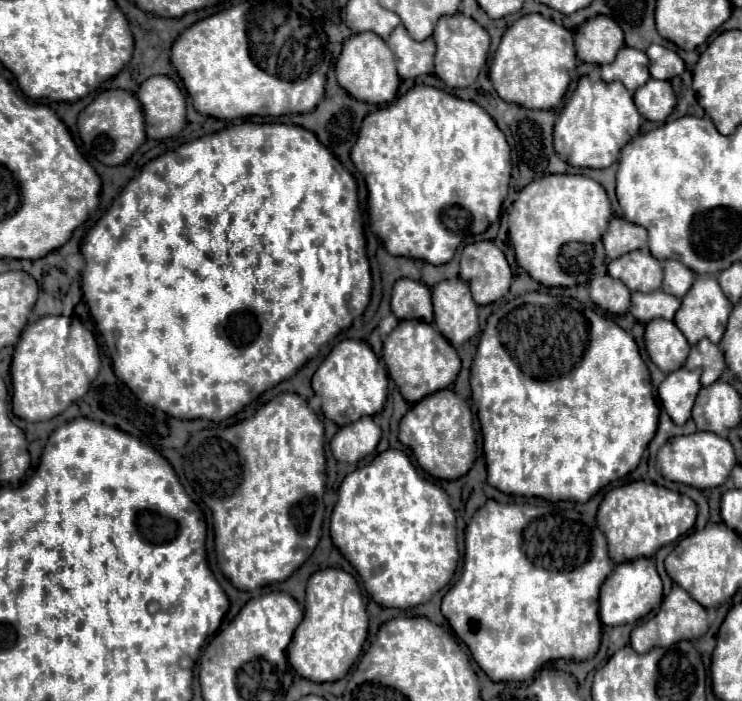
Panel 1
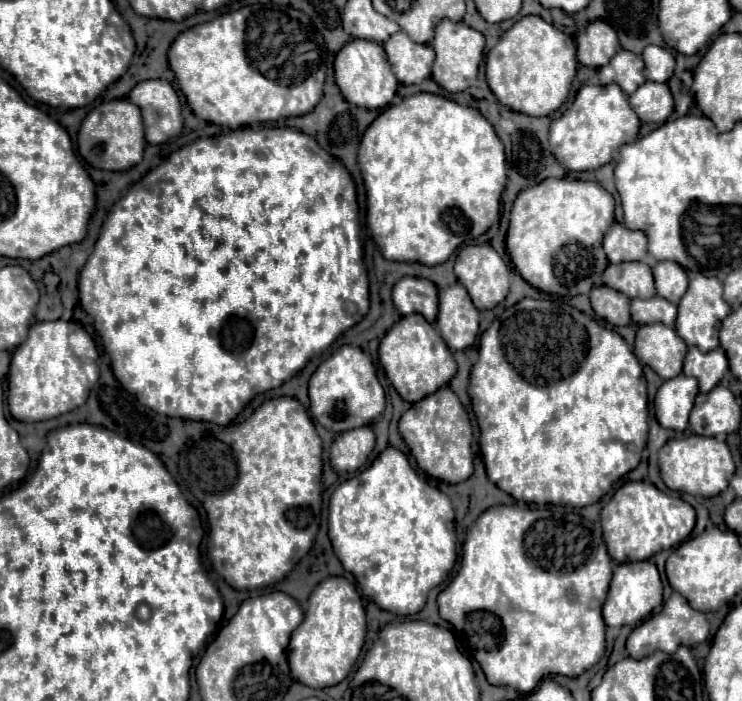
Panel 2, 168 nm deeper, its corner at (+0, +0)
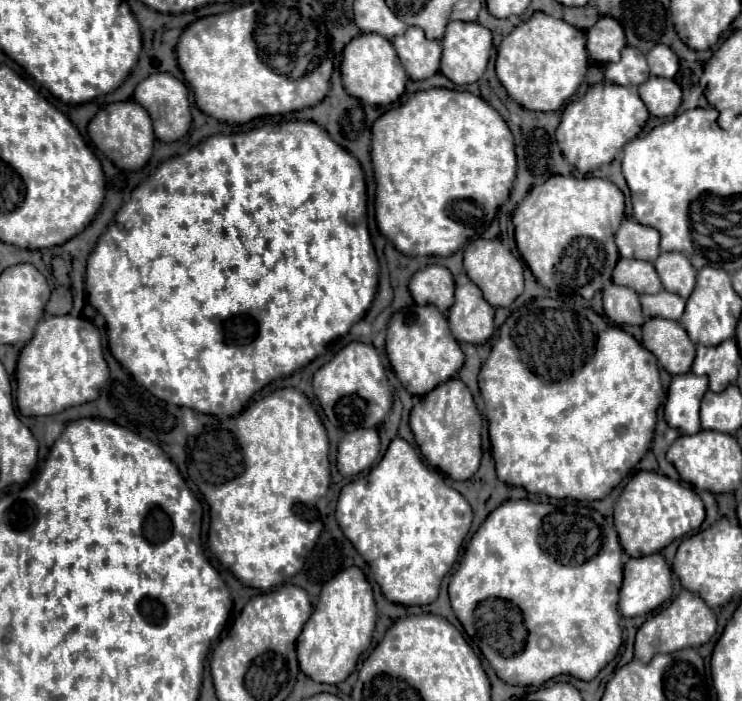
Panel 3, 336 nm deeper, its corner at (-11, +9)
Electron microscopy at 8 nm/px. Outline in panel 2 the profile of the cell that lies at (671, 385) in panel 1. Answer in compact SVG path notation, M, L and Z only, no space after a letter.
M678 374L676 378L666 380L654 398L656 418L664 428L686 430L688 416L694 406L694 398L698 394L698 382L692 376Z

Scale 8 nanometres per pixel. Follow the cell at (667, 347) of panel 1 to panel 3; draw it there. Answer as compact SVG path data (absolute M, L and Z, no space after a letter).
M661 317L647 319L643 325L643 345L671 375L687 373L695 359L695 345L677 321Z

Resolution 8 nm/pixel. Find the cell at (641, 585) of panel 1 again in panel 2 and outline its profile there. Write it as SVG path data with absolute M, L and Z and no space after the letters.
M652 560L624 562L624 564L618 564L614 570L614 578L610 582L606 602L602 606L602 616L606 626L624 626L624 624L634 626L660 604L662 604L662 580L656 564Z

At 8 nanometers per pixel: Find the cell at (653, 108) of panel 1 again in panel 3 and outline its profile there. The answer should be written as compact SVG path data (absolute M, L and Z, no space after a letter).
M649 77L639 85L639 97L655 117L671 117L681 105L681 87L673 79Z

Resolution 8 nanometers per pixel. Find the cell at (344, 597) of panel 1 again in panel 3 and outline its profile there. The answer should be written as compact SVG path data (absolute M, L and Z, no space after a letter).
M349 567L335 575L323 585L315 611L297 639L297 659L301 671L319 683L343 683L355 669L361 653L369 649L375 621L377 609L373 589L363 571L359 567Z

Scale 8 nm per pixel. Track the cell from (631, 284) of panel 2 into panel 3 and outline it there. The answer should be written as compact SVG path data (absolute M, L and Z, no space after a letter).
M619 259L613 269L613 283L629 287L637 293L659 293L663 289L655 267L637 259Z

